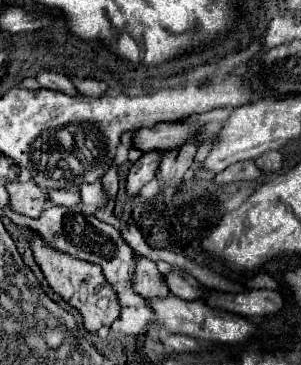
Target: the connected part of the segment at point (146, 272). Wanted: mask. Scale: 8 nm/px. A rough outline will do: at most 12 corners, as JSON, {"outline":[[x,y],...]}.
{"outline":[[136,261],[134,291],[146,299],[172,295],[156,263]]}

